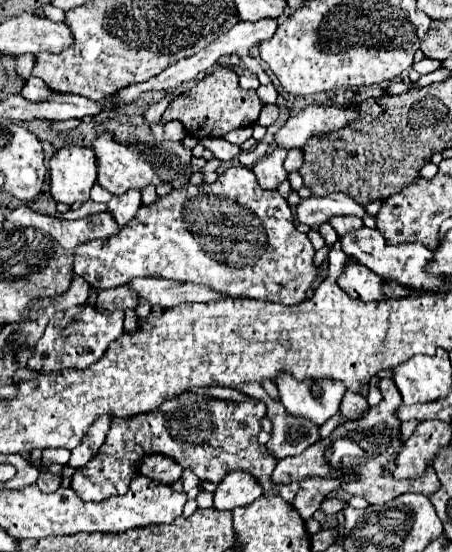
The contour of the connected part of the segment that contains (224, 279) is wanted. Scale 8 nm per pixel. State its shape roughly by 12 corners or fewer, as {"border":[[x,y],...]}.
{"border":[[249,168],[141,206],[75,250],[135,276],[299,304],[315,248]]}

